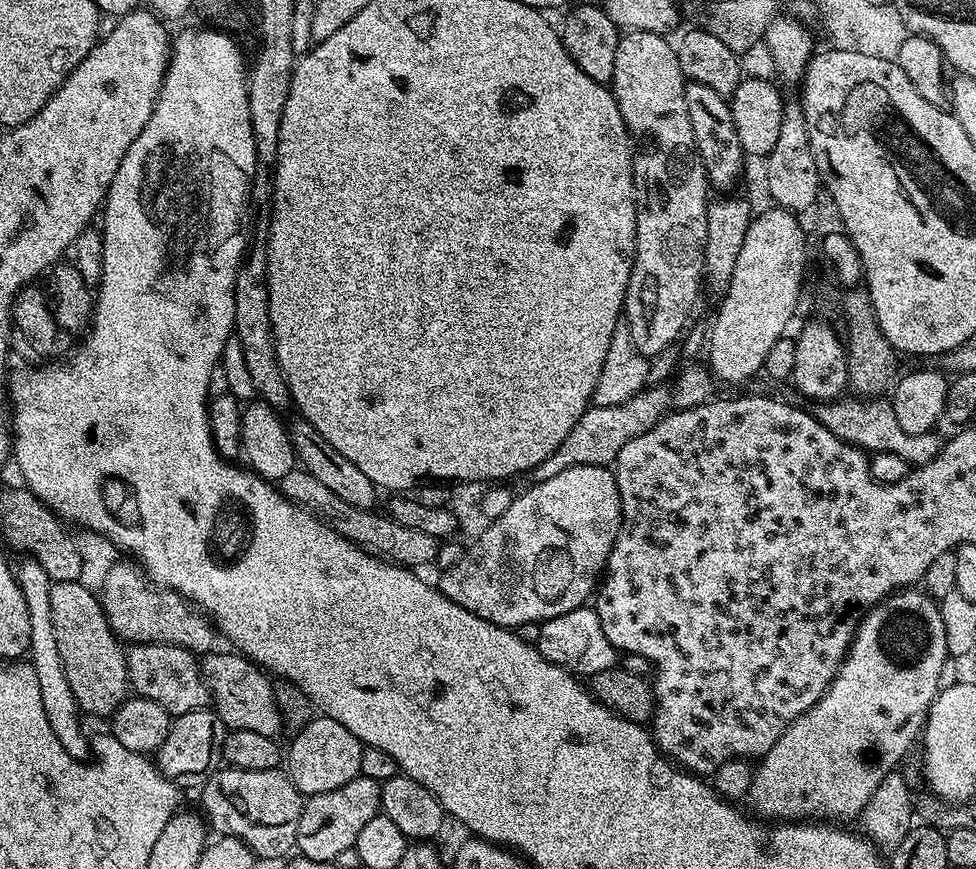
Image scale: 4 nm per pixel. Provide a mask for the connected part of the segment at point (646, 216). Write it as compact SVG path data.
M625 31L614 54L614 74L610 85L624 125L634 137L638 149L632 162L632 181L636 191L636 257L626 290L623 315L634 346L647 358L673 347L681 339L684 323L696 304L700 288L702 292L706 218L710 203L708 173L704 171L700 151L696 149L688 103L684 97L686 79L679 68L677 49L668 42L658 34Z

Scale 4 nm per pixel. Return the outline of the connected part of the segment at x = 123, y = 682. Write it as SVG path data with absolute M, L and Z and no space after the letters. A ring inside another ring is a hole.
M58 580L50 590L50 619L54 621L54 635L58 637L58 654L62 654L62 670L66 670L66 682L74 690L76 705L81 713L111 717L130 696L128 682L128 658L123 643L112 633L106 614L100 605L99 595L92 592L80 580Z

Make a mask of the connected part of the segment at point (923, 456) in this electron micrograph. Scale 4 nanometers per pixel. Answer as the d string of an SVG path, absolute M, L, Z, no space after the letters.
M848 399L820 402L814 408L814 415L822 422L822 426L826 426L826 430L830 430L830 434L842 438L845 444L863 448L868 454L873 452L898 454L898 458L906 458L906 462L910 466L929 464L940 453L942 439L940 440L939 431L933 430L926 434L906 434L906 430L902 430L902 426L898 426L898 418L894 415L891 399Z

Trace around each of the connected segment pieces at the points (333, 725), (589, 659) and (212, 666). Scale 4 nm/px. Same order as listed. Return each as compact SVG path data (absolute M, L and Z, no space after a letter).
M322 714L309 720L293 736L290 752L286 754L286 771L301 795L338 789L359 775L364 745L340 722Z
M592 606L575 608L570 610L570 614L543 621L535 647L542 658L546 658L546 662L554 662L554 666L567 668L580 678L591 678L594 674L617 667L618 664L618 650L612 645L610 638L606 638L602 622Z
M217 650L202 660L202 675L212 692L214 710L220 715L220 721L229 729L254 730L254 734L275 737L276 731L282 728L282 721L269 673L243 654L224 651Z

